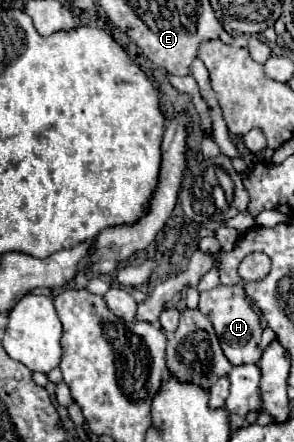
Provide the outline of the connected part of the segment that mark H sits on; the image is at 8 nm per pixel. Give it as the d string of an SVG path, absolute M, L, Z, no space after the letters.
M218 285L210 291L202 291L200 293L200 311L212 321L214 331L220 339L220 347L232 365L246 365L246 363L260 361L260 357L262 357L260 317L252 311L252 305L248 303L242 285Z

